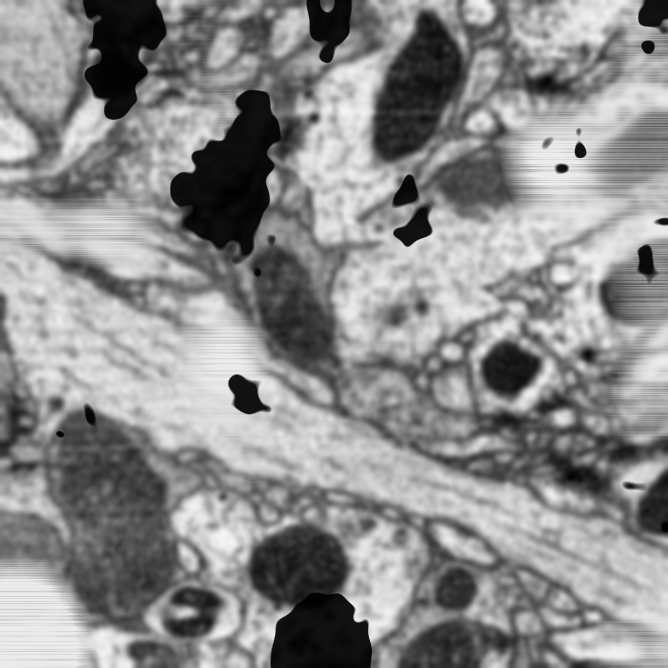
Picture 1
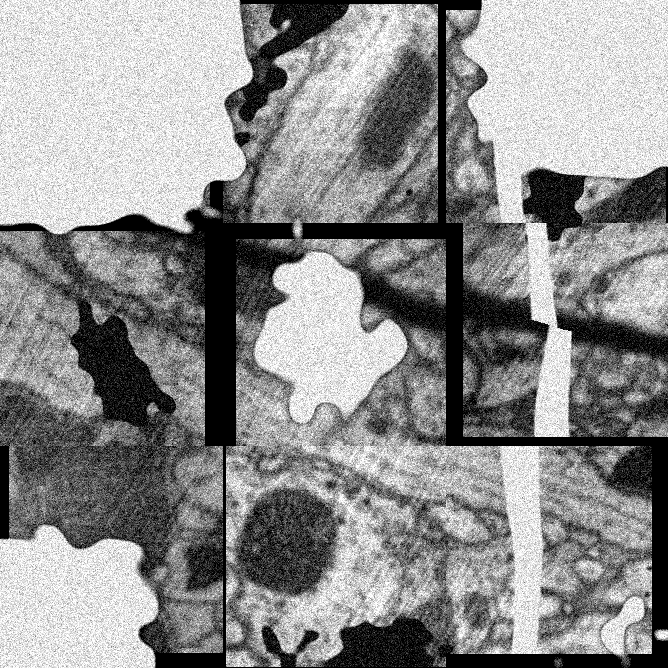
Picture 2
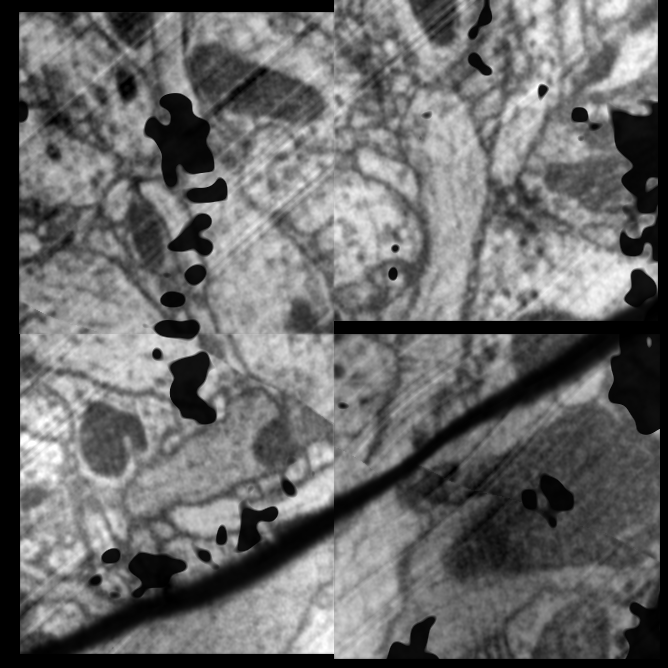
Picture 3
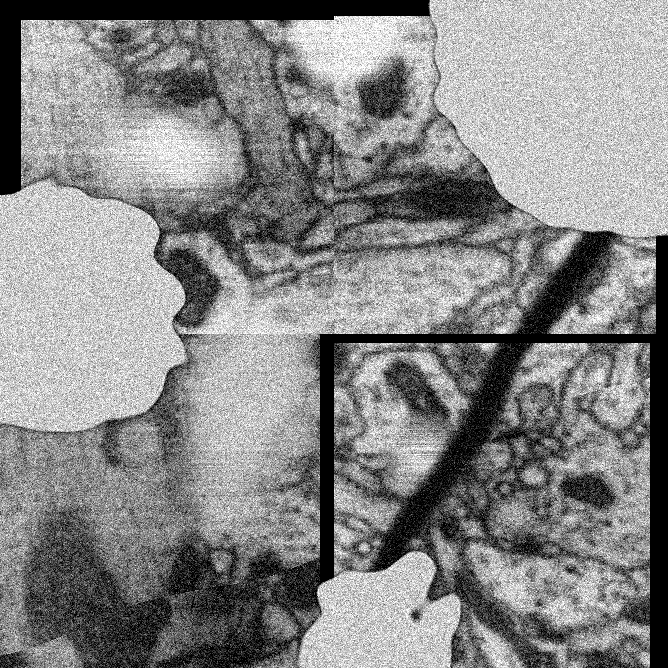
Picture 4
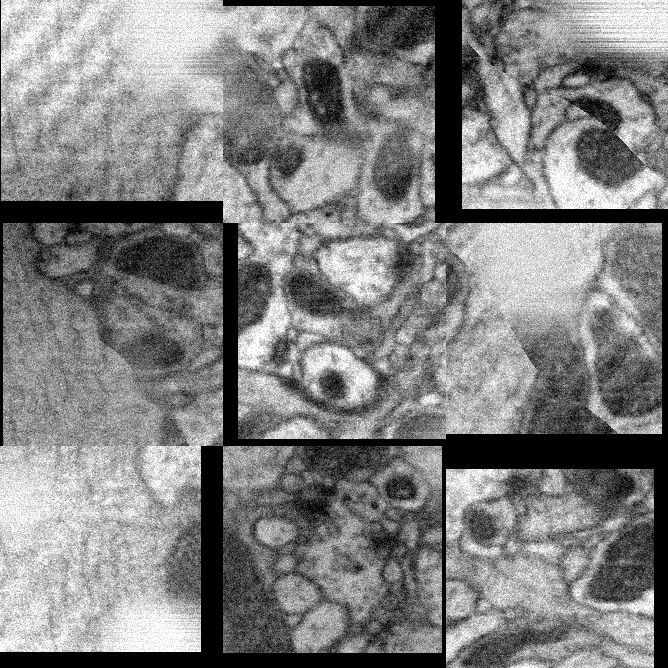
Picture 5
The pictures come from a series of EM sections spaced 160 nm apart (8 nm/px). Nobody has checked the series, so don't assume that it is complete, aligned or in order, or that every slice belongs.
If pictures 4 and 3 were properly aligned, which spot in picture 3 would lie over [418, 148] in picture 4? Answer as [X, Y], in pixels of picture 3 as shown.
[114, 286]

